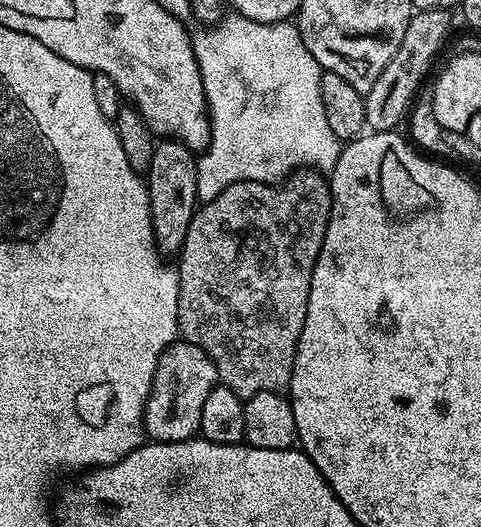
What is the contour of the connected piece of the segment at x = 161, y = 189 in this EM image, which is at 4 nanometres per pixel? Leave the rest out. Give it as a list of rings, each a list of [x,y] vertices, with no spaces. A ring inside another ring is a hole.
[[[163,138],[156,143],[153,158],[145,173],[145,183],[147,197],[151,203],[151,225],[160,253],[175,254],[183,247],[189,222],[194,218],[196,207],[200,203],[197,194],[198,169],[196,153],[179,140]]]

